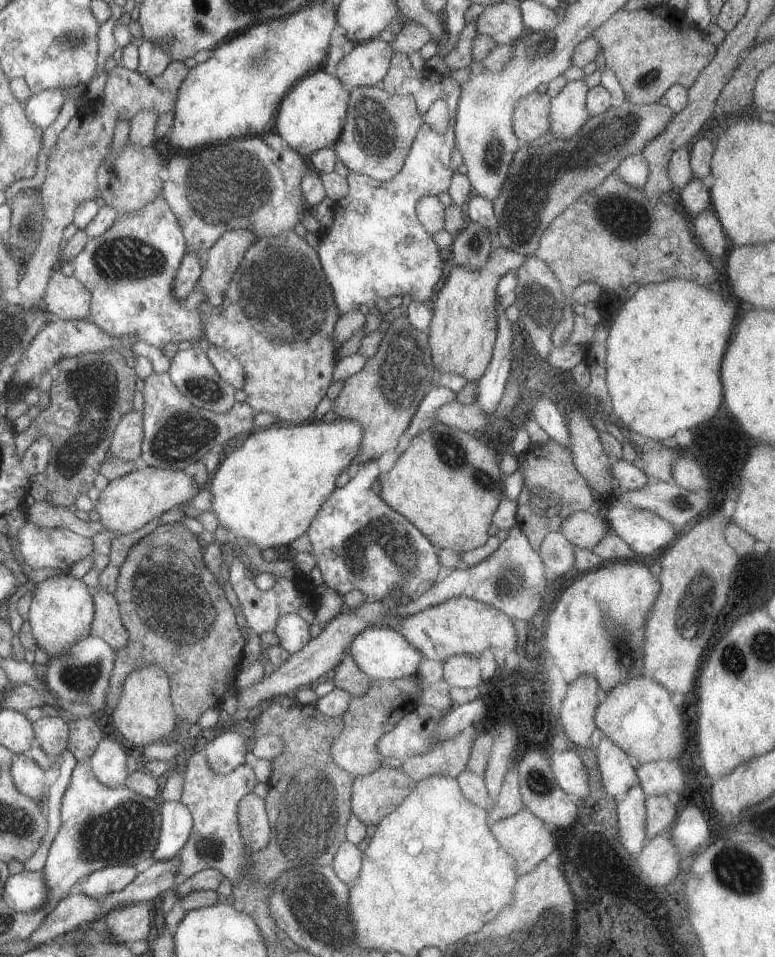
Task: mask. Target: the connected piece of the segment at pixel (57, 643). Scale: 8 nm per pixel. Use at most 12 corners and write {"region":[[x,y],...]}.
{"region":[[68,573],[38,582],[27,622],[49,658],[90,635],[88,586]]}

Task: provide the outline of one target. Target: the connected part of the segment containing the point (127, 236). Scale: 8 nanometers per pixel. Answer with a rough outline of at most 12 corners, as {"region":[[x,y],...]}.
{"region":[[163,194],[74,260],[89,320],[156,348],[204,345],[206,292]]}

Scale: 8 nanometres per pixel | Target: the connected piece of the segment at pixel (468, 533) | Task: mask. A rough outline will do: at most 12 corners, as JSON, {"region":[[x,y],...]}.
{"region":[[472,433],[412,438],[381,499],[437,549],[486,544],[504,473]]}

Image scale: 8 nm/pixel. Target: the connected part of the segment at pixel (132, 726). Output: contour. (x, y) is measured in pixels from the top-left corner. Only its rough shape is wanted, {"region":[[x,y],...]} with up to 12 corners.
{"region":[[158,664],[124,680],[110,721],[140,751],[179,726]]}

